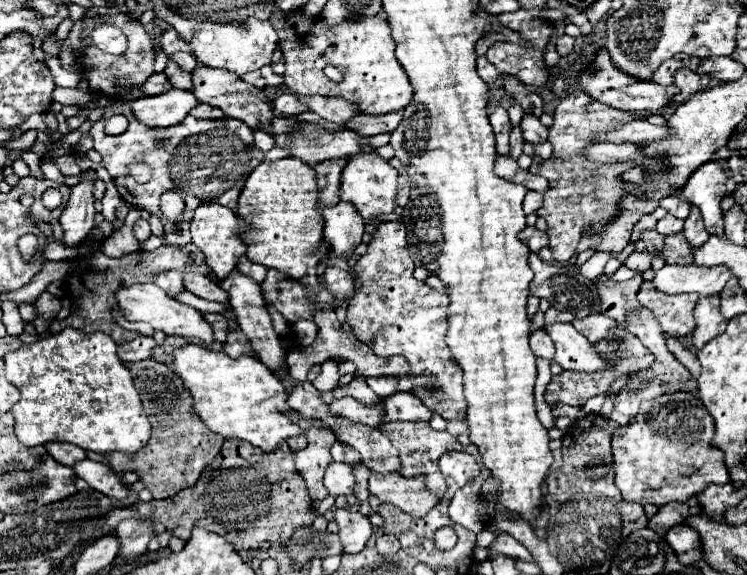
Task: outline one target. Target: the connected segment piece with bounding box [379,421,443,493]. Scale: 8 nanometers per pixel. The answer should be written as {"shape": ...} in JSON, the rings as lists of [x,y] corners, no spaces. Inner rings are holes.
{"shape":[[[411,421],[411,423],[383,423],[379,425],[379,429],[389,437],[389,441],[399,449],[399,459],[401,459],[401,469],[399,475],[413,479],[423,475],[425,477],[425,485],[431,493],[441,491],[443,485],[443,475],[439,471],[439,457],[443,455],[443,449],[439,449],[439,445],[435,445],[435,429],[429,427],[427,421]]]}

